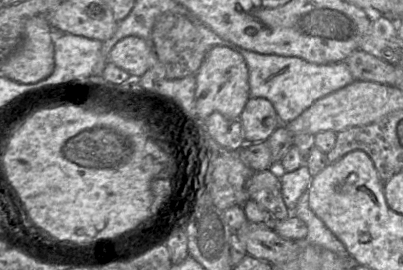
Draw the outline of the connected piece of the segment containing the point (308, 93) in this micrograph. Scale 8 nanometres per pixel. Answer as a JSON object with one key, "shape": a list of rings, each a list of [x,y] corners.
{"shape":[[[198,23],[198,30],[209,48],[226,46],[239,52],[244,57],[249,74],[250,97],[269,100],[273,104],[281,124],[288,124],[295,120],[317,100],[355,81],[349,67],[344,61],[320,65],[298,57],[260,54],[222,39],[204,24]]]}

